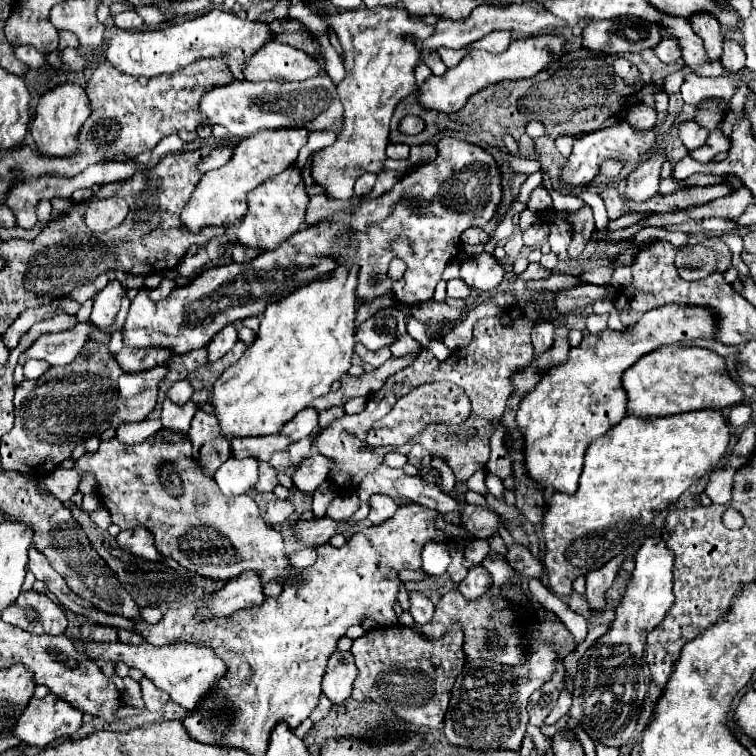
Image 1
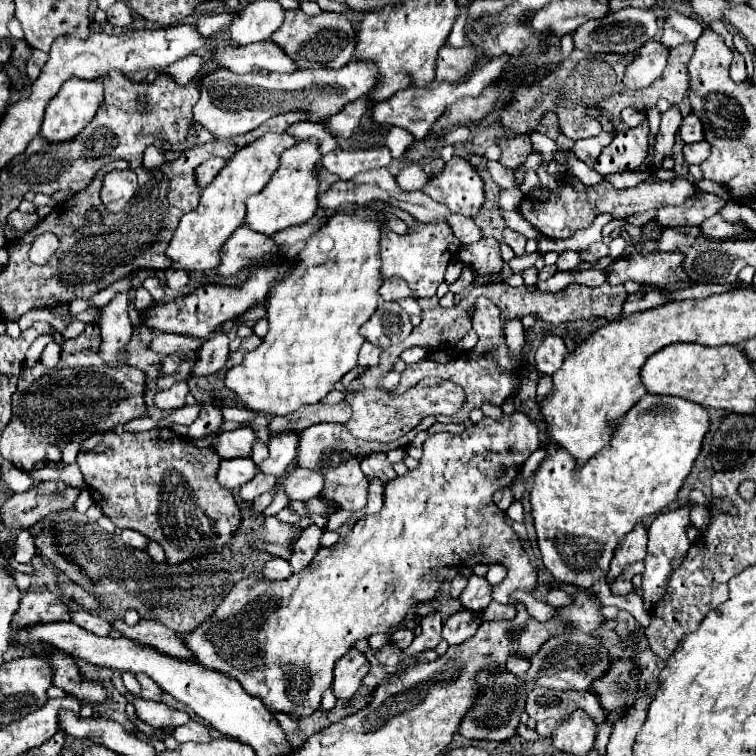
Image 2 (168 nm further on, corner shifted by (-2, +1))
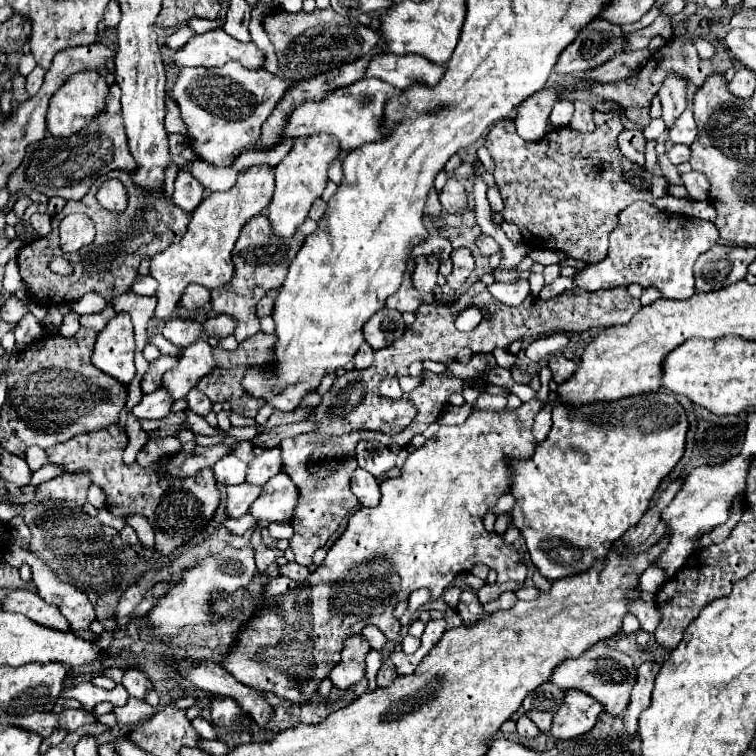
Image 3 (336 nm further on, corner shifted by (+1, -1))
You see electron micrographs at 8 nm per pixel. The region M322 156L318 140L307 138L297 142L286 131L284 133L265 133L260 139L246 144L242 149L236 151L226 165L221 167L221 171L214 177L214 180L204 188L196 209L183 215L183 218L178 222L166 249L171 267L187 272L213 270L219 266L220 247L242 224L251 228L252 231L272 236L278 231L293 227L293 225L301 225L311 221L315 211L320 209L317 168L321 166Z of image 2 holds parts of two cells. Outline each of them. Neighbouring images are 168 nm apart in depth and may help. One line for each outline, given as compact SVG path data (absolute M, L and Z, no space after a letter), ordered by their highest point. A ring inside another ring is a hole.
M286 131L268 132L232 155L214 180L202 191L196 209L183 215L178 222L166 249L173 269L205 272L219 266L220 247L242 226L246 216L247 199L263 191L279 166L280 155L295 143L297 140Z
M307 138L285 149L279 157L279 166L267 186L259 194L251 195L246 202L246 216L243 224L252 231L272 236L293 225L311 221L319 206L319 183L317 168L321 166L323 153L319 151L318 140Z

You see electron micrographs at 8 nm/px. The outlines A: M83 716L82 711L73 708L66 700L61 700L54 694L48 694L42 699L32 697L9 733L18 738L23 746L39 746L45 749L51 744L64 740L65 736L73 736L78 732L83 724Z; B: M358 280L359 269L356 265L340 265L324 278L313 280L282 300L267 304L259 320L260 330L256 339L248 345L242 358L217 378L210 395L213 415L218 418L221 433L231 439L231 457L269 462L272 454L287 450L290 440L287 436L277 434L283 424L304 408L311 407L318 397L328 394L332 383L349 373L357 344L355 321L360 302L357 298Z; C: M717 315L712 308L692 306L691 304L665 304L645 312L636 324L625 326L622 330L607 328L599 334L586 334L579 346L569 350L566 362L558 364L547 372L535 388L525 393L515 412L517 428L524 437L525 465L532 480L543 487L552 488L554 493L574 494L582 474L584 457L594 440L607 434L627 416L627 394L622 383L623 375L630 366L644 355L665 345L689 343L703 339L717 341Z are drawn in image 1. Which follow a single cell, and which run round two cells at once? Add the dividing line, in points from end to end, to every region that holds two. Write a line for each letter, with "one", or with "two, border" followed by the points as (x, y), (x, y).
A: one
B: two, border (277, 434), (232, 436), (230, 438)
C: one

